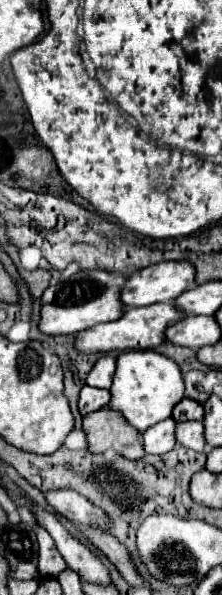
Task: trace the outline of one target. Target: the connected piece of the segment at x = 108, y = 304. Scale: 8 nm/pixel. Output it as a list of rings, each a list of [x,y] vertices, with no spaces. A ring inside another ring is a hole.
[[[94,270],[94,272],[78,272],[62,284],[48,286],[40,298],[38,330],[48,336],[78,334],[100,322],[110,322],[120,318],[124,308],[118,294],[124,282],[126,276],[114,276],[108,270]]]

